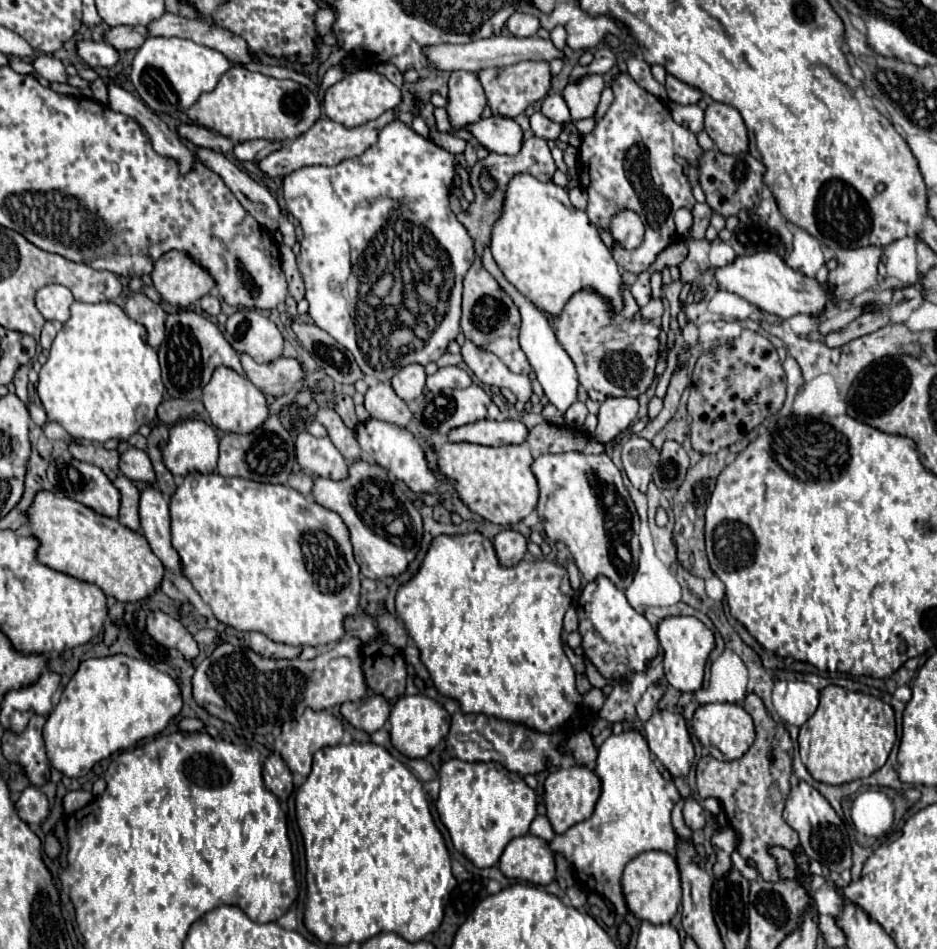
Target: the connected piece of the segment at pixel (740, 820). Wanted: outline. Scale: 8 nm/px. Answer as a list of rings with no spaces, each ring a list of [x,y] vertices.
[[[755,693],[747,695],[743,707],[755,721],[755,743],[741,759],[735,761],[717,761],[711,755],[701,757],[697,761],[697,789],[701,799],[719,799],[731,827],[739,837],[737,851],[741,853],[741,857],[753,859],[765,881],[779,881],[781,877],[777,871],[777,863],[769,855],[767,847],[781,845],[789,851],[795,851],[795,847],[799,845],[797,833],[781,817],[793,771],[793,743],[785,725],[779,725],[771,719],[763,701]]]

